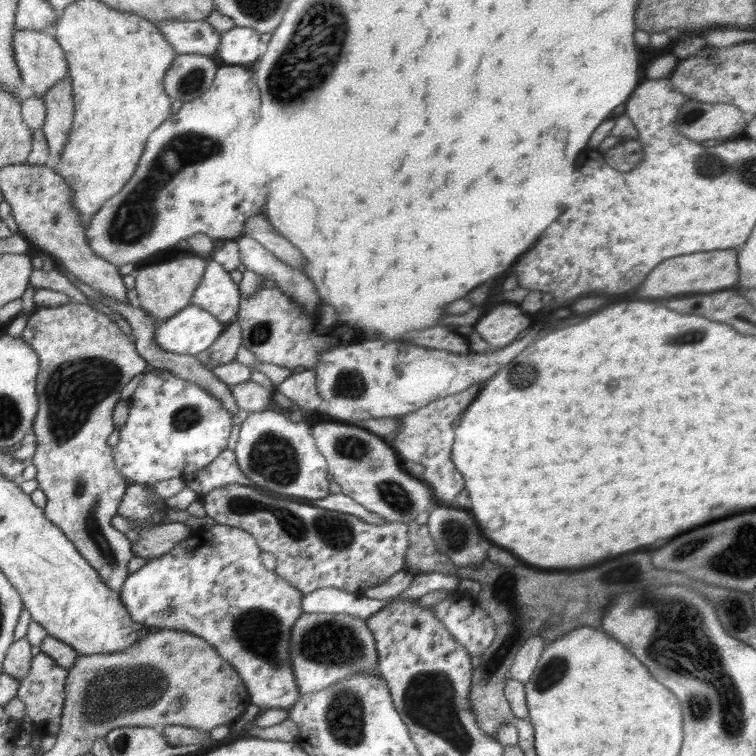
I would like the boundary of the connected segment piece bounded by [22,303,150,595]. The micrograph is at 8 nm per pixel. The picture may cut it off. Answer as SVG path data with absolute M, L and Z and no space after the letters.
M66 303L57 307L37 306L33 314L28 317L22 337L29 347L37 353L40 362L40 373L36 380L36 395L38 396L39 406L36 418L34 418L34 424L32 424L33 434L34 437L36 437L38 446L29 462L38 469L36 476L38 480L37 488L44 491L44 494L47 496L47 503L43 508L44 516L64 532L68 540L74 545L74 548L92 565L92 568L96 569L102 582L104 582L112 592L118 592L119 595L126 578L128 578L128 562L134 558L135 554L133 553L126 534L124 535L122 532L116 530L112 527L112 523L110 523L112 522L112 518L116 516L116 512L118 512L118 506L120 506L120 502L122 502L128 483L124 481L116 471L113 464L114 460L112 460L112 448L107 444L106 440L108 436L114 432L112 415L119 402L122 388L135 376L138 376L138 374L145 371L148 372L148 370L150 370L149 363L135 350L132 337L126 336L126 334L121 332L114 321L111 321L110 318L100 310L93 308L90 303Z

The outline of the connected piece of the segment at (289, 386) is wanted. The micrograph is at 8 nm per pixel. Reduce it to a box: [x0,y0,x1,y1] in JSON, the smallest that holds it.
[276,369,323,411]

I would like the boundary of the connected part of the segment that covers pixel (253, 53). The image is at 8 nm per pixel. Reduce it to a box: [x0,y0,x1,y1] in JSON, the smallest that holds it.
[217,26,264,65]

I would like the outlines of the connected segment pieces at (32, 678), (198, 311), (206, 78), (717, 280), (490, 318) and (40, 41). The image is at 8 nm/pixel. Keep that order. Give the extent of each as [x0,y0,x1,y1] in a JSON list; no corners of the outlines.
[[17,651,66,736],[153,304,226,355],[164,53,219,103],[638,248,740,298],[470,304,531,350],[12,26,69,98]]

